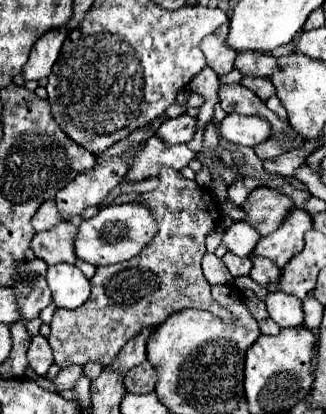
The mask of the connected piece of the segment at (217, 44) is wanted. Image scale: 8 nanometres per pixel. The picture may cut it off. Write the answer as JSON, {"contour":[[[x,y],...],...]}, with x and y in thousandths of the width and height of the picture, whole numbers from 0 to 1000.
{"contour":[[[681,60],[656,80],[644,80],[638,89],[626,89],[620,104],[613,104],[613,118],[632,133],[638,157],[675,186],[699,181],[718,167],[712,157],[718,157],[718,138],[724,138],[724,128],[706,114],[693,114],[693,104],[687,104],[693,85],[699,85],[699,60]]]}

